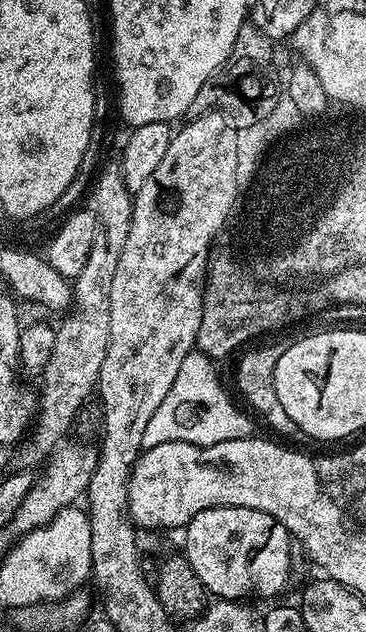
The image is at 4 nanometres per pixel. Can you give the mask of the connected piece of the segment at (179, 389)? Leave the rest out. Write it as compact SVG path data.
M199 351L190 353L184 363L180 363L180 372L176 375L168 395L164 395L164 403L160 403L152 419L148 419L144 435L150 445L159 445L165 441L215 445L251 436L250 421L226 394L226 389L218 378L217 367L219 366L211 358Z

